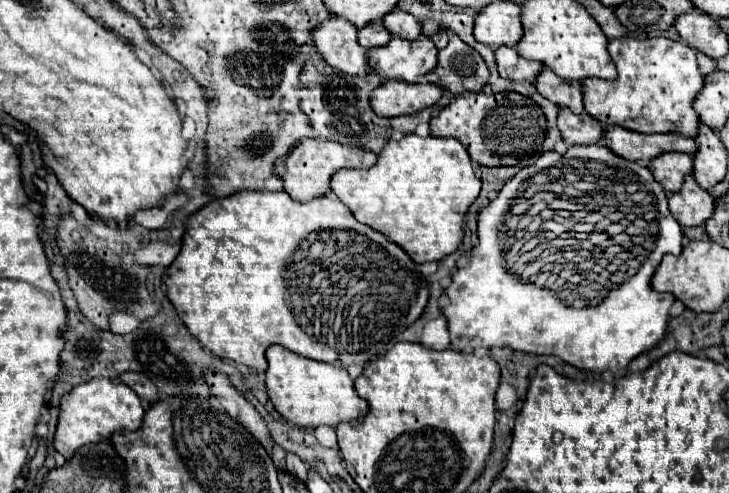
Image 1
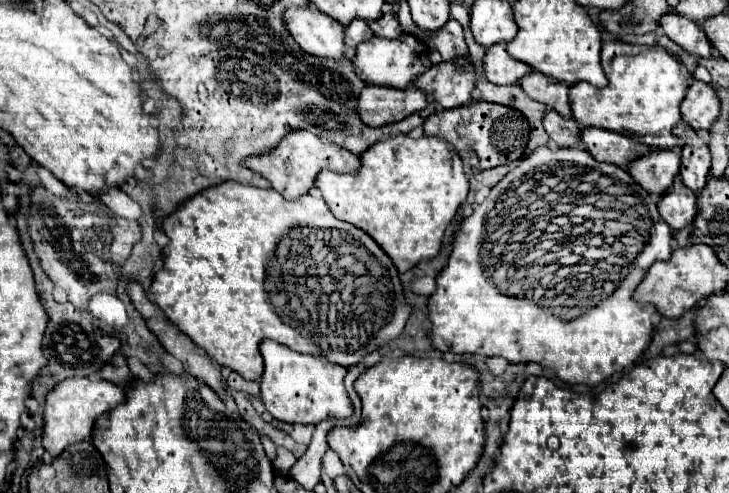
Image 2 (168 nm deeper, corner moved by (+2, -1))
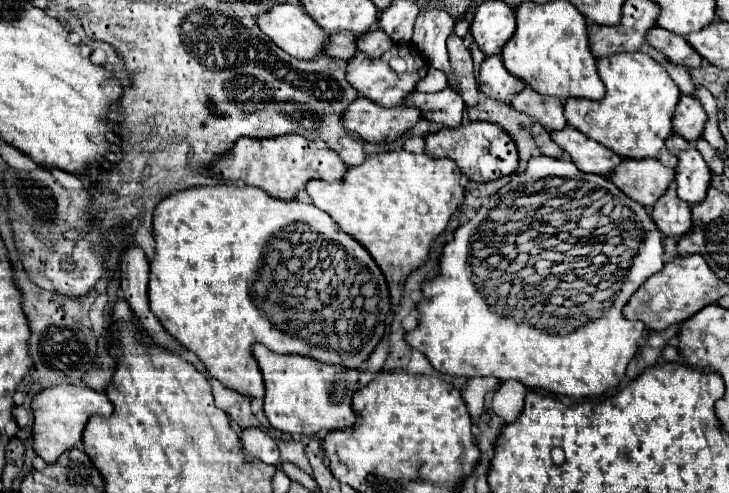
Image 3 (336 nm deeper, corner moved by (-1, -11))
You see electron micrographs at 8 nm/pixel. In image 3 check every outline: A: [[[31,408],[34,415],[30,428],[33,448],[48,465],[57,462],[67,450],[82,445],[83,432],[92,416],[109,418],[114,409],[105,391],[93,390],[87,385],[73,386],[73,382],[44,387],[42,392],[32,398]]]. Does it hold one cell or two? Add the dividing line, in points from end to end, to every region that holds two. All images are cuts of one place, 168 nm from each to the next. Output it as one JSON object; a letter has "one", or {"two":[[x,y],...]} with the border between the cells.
{"A":"one"}

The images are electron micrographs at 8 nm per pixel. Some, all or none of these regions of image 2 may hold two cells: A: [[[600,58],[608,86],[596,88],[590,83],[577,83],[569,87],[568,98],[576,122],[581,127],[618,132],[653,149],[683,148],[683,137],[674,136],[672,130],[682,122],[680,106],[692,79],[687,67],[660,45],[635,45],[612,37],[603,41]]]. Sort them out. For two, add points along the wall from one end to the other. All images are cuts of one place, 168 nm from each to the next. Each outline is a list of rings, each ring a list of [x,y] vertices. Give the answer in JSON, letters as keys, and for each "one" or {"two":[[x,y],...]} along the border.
{"A":"one"}

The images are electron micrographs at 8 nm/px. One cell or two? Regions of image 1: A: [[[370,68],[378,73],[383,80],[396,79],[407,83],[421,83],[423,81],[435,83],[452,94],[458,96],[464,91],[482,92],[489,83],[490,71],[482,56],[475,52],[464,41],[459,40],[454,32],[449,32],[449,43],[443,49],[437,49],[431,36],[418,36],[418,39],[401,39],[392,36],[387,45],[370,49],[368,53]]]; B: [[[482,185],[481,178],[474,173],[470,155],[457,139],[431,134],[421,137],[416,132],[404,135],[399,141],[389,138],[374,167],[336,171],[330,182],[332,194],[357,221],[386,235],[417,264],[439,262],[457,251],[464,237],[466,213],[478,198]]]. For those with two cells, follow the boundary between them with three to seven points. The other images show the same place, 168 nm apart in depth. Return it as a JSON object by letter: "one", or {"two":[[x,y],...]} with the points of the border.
{"A":{"two":[[439,50],[436,55],[436,66],[423,78],[424,80]]},"B":"one"}

